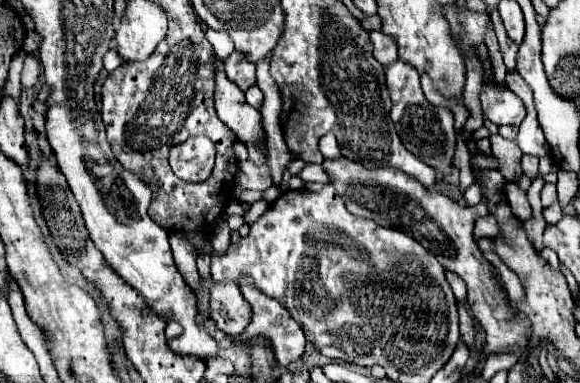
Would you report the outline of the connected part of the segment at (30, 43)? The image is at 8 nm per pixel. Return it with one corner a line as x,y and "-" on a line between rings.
29,31
29,33
25,35
25,45
23,45
23,49
25,49
25,51
31,51
31,53
37,53
39,45
41,45
41,35
39,35
37,31

